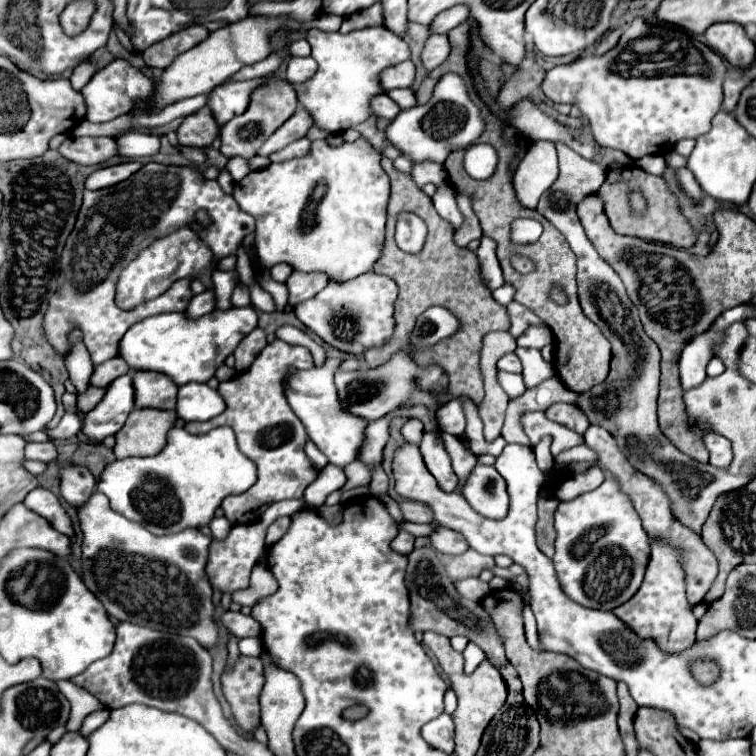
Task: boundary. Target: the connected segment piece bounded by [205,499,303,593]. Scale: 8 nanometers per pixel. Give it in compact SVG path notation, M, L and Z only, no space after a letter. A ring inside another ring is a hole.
M287 499L287 501L277 501L273 505L269 505L269 509L263 513L263 517L251 525L235 525L229 535L221 541L213 539L211 545L209 545L209 557L207 557L207 577L209 577L209 583L213 589L221 591L221 593L235 593L239 589L245 589L249 585L249 573L251 569L257 565L261 553L265 551L265 533L267 533L267 527L283 517L283 515L291 515L291 513L297 513L299 509L303 507L303 501L299 499Z

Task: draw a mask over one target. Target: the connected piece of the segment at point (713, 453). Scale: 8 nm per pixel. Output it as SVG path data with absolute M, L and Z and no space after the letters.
M703 431L703 443L709 451L709 463L717 469L727 469L731 465L731 459L733 459L733 453L731 453L731 443L713 433L713 431Z

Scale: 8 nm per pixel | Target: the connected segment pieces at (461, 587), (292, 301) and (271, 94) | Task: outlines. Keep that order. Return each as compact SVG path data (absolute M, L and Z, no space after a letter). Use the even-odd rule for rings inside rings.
M475 577L459 579L459 581L455 581L453 585L455 585L455 589L457 589L457 593L459 593L461 597L471 599L471 601L479 601L481 597L485 597L485 593L491 593L489 585L483 583L483 581L479 581L479 579L475 579Z
M293 273L293 281L287 281L289 305L295 307L297 303L311 299L327 285L327 281L329 279L323 273Z
M271 81L257 89L251 97L251 103L247 111L239 117L233 117L231 121L221 127L221 153L231 159L231 157L243 157L251 159L259 153L261 145L265 143L267 135L271 135L277 127L281 127L297 109L297 93L289 81ZM225 131L225 133L223 133Z

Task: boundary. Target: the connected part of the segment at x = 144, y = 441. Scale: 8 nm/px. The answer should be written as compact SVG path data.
M133 409L125 425L115 435L115 459L131 455L157 455L165 445L165 435L173 427L175 411Z

